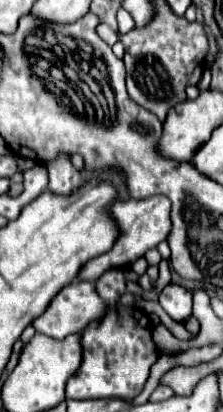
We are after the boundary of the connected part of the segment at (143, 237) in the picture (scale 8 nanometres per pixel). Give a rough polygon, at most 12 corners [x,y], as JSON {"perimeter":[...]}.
{"perimeter":[[163,195],[111,207],[121,237],[77,281],[127,267],[171,233]]}

